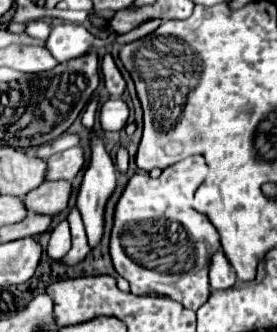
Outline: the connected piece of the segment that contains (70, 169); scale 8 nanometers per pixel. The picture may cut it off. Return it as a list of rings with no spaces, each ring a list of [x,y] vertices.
[[[73,147],[73,149],[67,149],[63,153],[57,153],[57,155],[51,155],[47,159],[49,163],[49,175],[47,179],[49,181],[57,181],[57,179],[75,179],[75,175],[81,171],[83,163],[85,163],[85,157],[83,157],[83,147]]]

